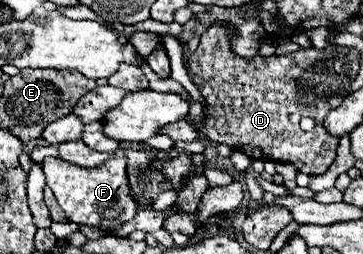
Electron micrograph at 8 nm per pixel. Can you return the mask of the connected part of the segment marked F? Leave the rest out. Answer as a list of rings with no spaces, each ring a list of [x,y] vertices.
[[[44,158],[42,162],[46,184],[52,188],[60,208],[66,212],[70,222],[76,224],[88,224],[88,226],[100,226],[100,228],[118,228],[122,222],[132,220],[136,216],[136,202],[130,196],[130,184],[128,184],[128,160],[126,158],[108,158],[102,166],[96,168],[82,168],[76,164],[70,164],[62,158]]]

